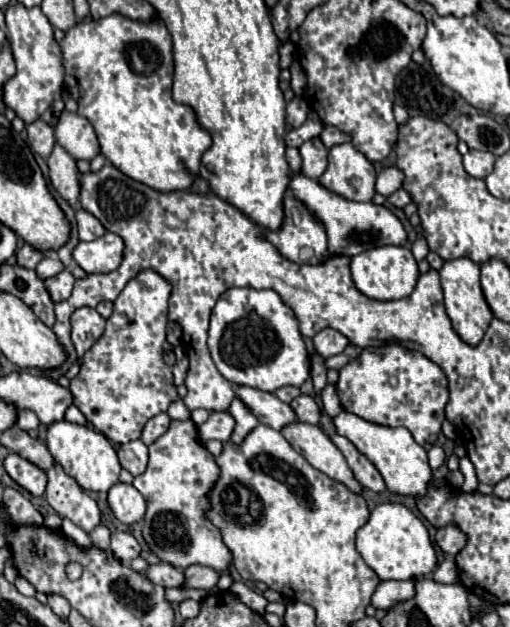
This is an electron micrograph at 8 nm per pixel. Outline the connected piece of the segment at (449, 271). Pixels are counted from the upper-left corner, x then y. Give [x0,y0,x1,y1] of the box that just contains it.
[440,257,492,345]

